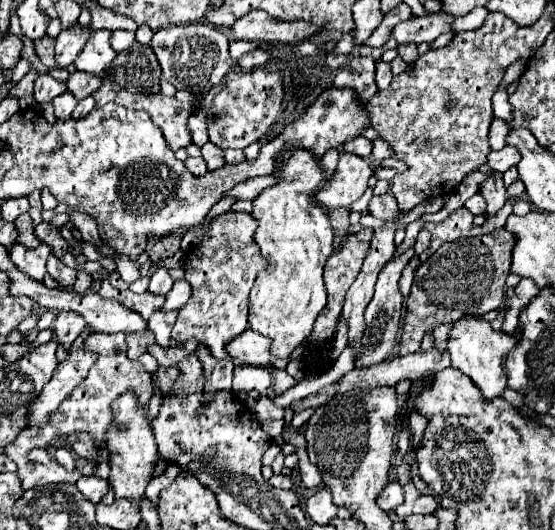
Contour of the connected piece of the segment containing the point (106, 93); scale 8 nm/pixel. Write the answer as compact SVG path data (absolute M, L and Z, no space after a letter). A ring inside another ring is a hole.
M106 80L104 86L102 86L98 92L94 92L94 100L96 100L96 108L102 108L102 106L108 104L108 102L116 102L116 104L122 104L124 108L130 108L130 110L144 110L144 112L148 112L150 118L152 118L152 122L162 130L162 134L164 134L164 138L166 138L166 142L168 142L168 146L170 146L172 150L186 148L186 146L192 142L190 132L188 132L188 128L186 128L188 116L194 112L194 106L192 106L190 102L178 102L176 98L164 96L164 94L152 94L152 96L130 94L130 92L122 90L118 84L114 84L112 80Z

